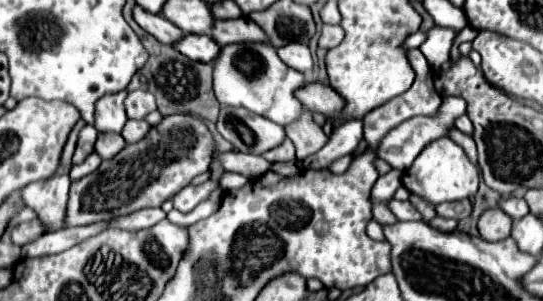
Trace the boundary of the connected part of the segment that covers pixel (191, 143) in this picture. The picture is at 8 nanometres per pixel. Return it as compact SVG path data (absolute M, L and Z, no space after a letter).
M191 114L165 116L165 120L153 126L143 140L125 146L115 158L101 162L95 174L71 184L75 188L69 196L65 226L87 226L141 208L161 206L195 176L209 170L213 152L215 146L211 132L199 118Z

